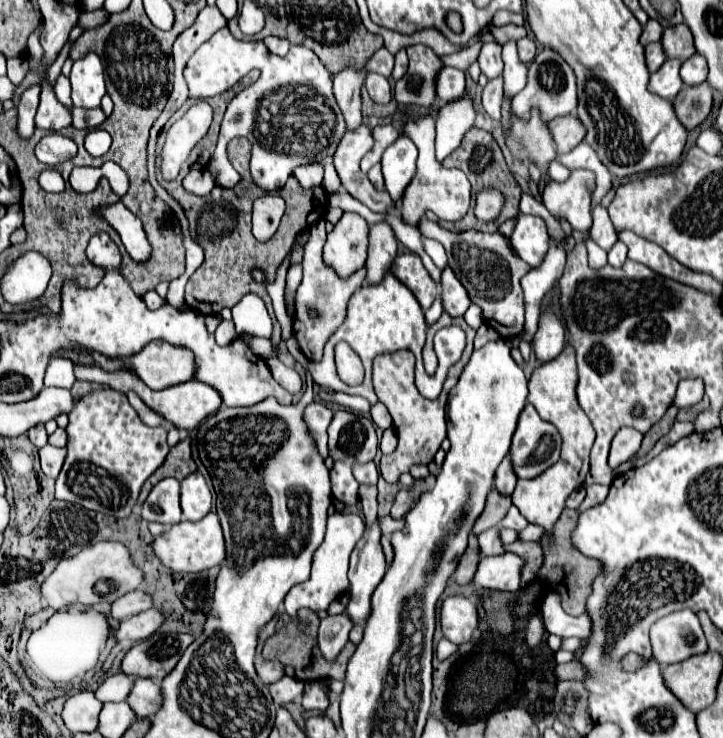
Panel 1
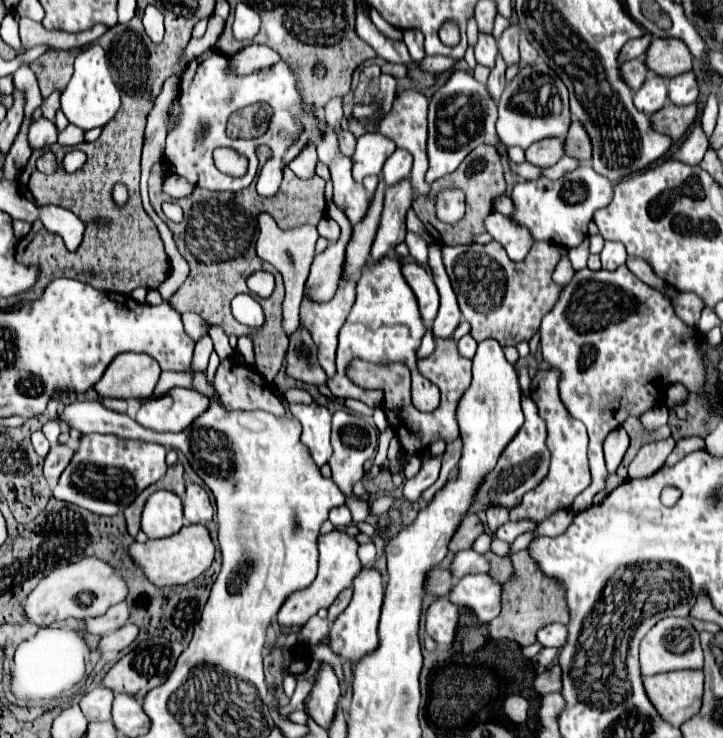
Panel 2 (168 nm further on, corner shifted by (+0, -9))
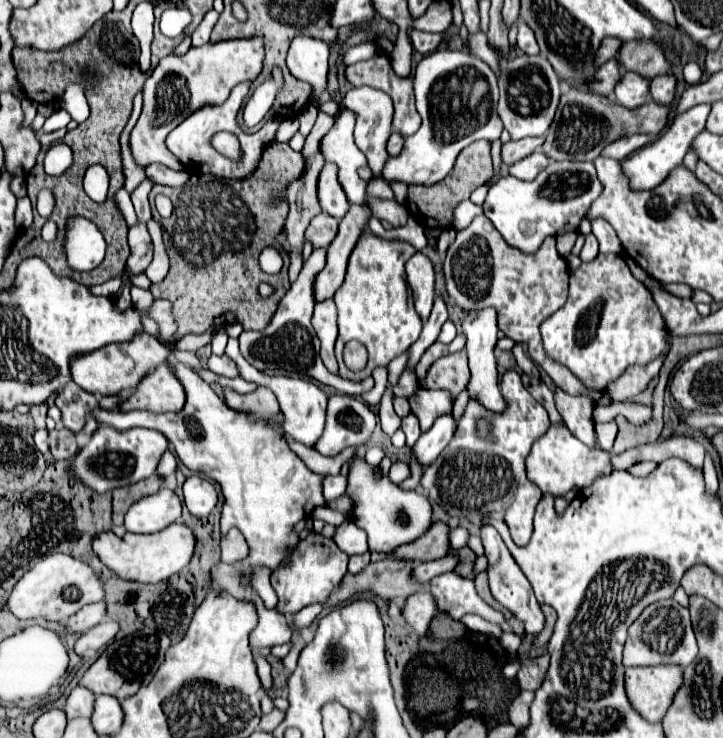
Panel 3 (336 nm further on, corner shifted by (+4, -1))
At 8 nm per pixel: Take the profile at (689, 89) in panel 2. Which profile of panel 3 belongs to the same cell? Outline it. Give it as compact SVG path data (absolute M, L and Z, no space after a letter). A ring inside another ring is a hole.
M657 76L649 82L651 98L663 106L669 106L675 98L675 78L673 76Z

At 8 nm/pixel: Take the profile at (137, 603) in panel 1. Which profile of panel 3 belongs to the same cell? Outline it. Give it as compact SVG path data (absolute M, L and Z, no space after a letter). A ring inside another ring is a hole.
M105 602L87 604L65 622L65 628L67 628L69 634L83 634L91 626L95 626L95 624L99 624L103 620L105 620Z

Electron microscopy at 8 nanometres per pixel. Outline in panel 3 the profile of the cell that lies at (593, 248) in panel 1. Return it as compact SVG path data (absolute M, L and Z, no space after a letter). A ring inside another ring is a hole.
M587 234L587 236L585 236L585 246L583 246L583 250L581 250L579 258L581 258L583 262L591 262L597 254L599 254L599 244L597 244L597 238L595 238L593 234Z

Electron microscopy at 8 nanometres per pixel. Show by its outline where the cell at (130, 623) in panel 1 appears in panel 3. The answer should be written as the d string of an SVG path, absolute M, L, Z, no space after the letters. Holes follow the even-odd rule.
M101 622L99 626L93 626L89 632L81 634L79 640L75 642L75 652L79 656L87 656L87 654L97 654L103 650L103 646L115 638L119 630L117 622Z

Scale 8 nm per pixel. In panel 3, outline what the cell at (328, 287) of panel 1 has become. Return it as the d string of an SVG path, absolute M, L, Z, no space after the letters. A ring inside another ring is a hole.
M333 300L319 302L313 314L313 328L321 340L321 359L329 372L337 374L339 366L335 360L335 340L337 340L337 308Z

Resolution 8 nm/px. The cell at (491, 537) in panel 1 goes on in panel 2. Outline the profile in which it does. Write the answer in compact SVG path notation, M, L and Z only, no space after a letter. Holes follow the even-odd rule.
M461 550L461 552L457 552L451 570L455 574L455 580L461 580L467 574L487 572L489 570L489 560L475 550Z

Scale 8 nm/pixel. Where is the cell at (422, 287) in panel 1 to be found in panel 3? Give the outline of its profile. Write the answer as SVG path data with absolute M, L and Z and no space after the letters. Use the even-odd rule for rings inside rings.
M417 252L411 256L411 260L405 264L407 268L407 282L413 290L415 298L415 310L425 322L431 314L433 302L435 302L435 270L431 260L423 254Z

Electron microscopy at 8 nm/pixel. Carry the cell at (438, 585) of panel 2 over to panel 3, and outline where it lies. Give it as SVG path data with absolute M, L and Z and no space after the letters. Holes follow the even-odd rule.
M383 558L379 562L371 562L359 574L345 574L341 584L327 598L329 606L339 606L351 600L357 594L371 592L383 600L391 598L407 598L421 590L417 582L411 582L413 562L403 562L395 558Z

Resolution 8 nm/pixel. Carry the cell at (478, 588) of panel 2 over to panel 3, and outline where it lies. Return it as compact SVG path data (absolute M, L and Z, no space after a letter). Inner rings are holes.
M447 572L443 576L435 576L429 582L429 590L437 602L439 612L445 612L455 620L459 620L467 612L473 612L483 616L489 622L501 624L505 632L511 632L511 626L505 622L503 614L495 612L477 596L473 580L465 580L465 578L459 578L455 572Z

